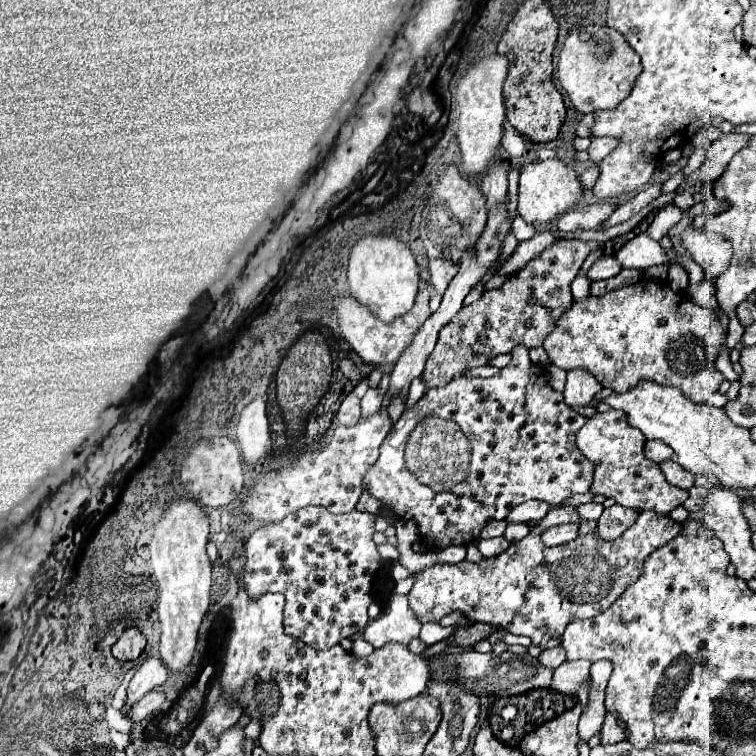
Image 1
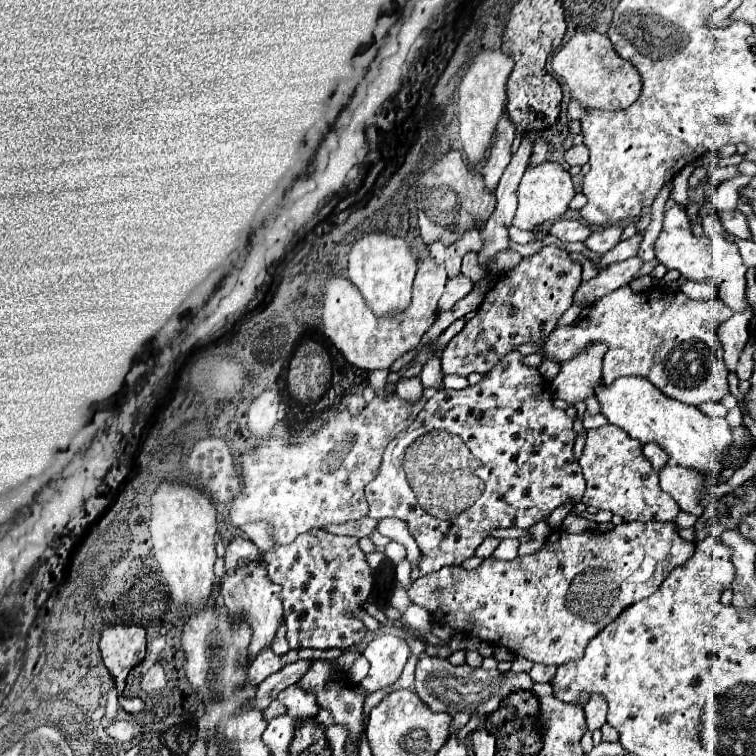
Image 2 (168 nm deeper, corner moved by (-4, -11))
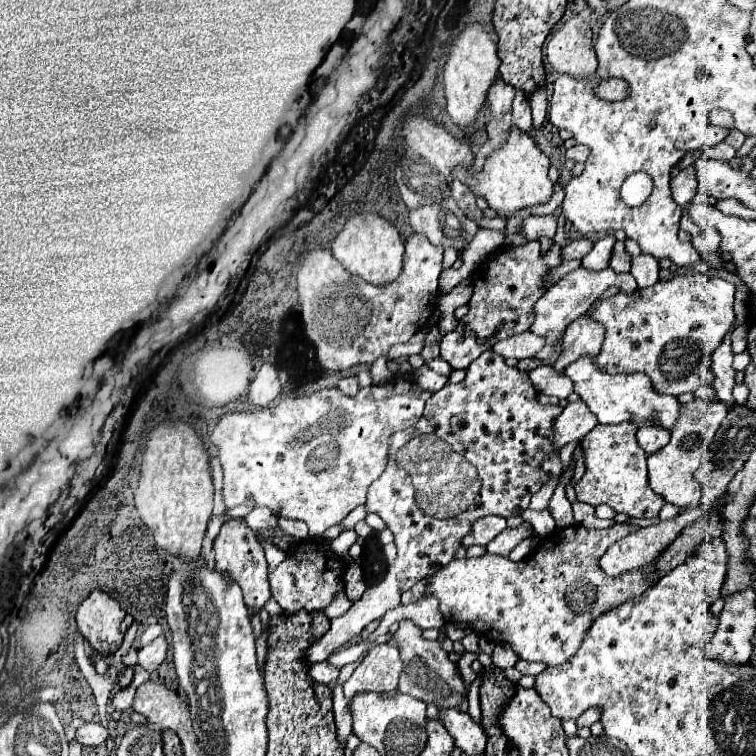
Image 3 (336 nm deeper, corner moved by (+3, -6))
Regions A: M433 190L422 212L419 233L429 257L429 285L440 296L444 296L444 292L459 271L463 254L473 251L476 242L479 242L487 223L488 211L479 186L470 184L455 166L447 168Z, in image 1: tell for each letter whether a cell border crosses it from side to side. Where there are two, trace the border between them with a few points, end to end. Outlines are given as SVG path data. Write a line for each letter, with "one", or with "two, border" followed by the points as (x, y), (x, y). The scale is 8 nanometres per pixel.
A: two, border (429, 260), (436, 257), (447, 257), (458, 264)

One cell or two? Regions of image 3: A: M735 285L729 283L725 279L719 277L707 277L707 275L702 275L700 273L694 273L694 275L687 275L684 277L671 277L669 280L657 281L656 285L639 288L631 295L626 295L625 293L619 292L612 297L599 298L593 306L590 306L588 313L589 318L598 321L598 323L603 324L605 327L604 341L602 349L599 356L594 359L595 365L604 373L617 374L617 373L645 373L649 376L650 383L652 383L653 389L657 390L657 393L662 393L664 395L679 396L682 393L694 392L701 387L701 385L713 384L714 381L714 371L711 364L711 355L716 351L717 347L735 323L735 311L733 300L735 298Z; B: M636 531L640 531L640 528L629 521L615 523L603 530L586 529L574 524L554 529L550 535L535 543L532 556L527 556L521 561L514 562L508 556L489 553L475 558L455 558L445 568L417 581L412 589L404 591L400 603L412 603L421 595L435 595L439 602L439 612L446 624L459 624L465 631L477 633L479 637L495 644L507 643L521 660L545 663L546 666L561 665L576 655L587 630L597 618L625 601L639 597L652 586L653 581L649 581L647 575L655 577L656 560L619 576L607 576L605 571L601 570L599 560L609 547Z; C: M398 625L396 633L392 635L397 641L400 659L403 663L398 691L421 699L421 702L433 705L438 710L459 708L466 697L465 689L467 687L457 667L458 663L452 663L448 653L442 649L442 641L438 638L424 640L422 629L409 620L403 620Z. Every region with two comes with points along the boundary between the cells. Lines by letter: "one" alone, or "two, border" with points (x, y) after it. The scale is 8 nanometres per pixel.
A: one
B: one
C: one

